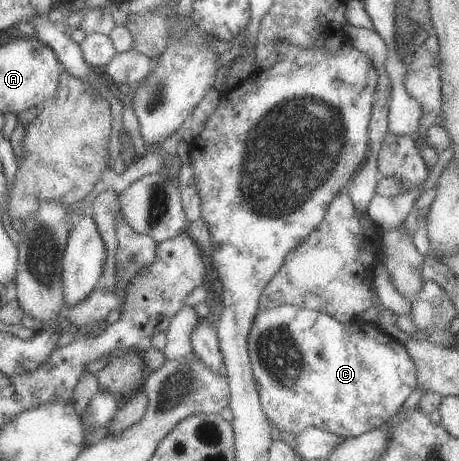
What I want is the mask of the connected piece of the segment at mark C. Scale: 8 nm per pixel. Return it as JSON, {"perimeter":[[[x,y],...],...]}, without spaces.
{"perimeter":[[[283,303],[273,308],[258,309],[257,313],[255,313],[255,317],[253,317],[248,335],[246,336],[246,347],[253,382],[255,383],[258,401],[263,415],[267,417],[269,424],[273,424],[279,432],[285,432],[289,436],[295,436],[295,433],[299,433],[299,431],[307,427],[317,427],[325,432],[337,435],[340,439],[362,435],[375,428],[382,427],[391,415],[395,415],[395,413],[399,411],[403,403],[407,400],[407,397],[417,388],[417,369],[403,345],[397,342],[393,337],[387,335],[387,333],[383,333],[375,323],[364,322],[360,319],[342,323],[325,313],[304,309],[303,307],[296,307],[289,303]]]}

